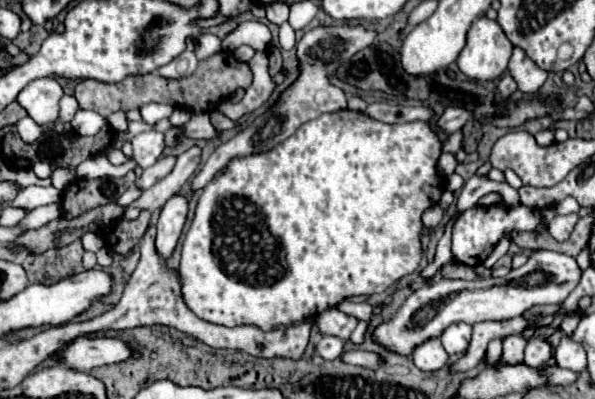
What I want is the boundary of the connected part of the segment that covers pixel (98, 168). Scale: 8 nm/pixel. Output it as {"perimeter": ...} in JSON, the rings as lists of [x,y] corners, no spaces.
{"perimeter":[[[94,155],[86,161],[82,161],[76,167],[76,175],[82,179],[98,179],[98,177],[124,177],[130,169],[134,169],[136,163],[128,161],[124,165],[112,165],[106,155]]]}

